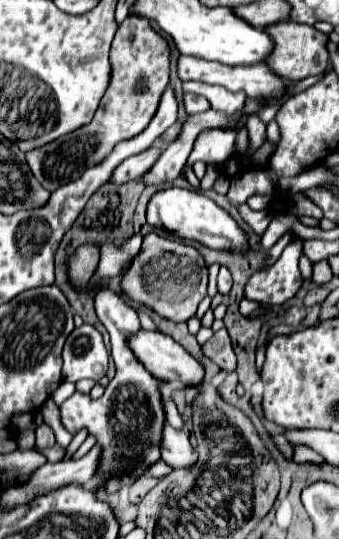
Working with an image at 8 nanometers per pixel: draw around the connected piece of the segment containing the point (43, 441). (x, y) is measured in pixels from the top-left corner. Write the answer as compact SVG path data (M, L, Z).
M39 425L35 429L35 445L37 449L49 449L55 445L55 437L53 437L53 431L47 427L47 425Z

